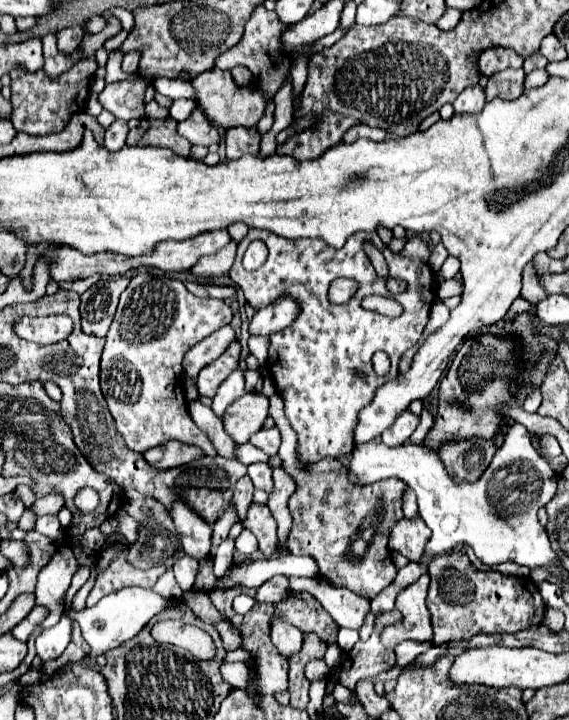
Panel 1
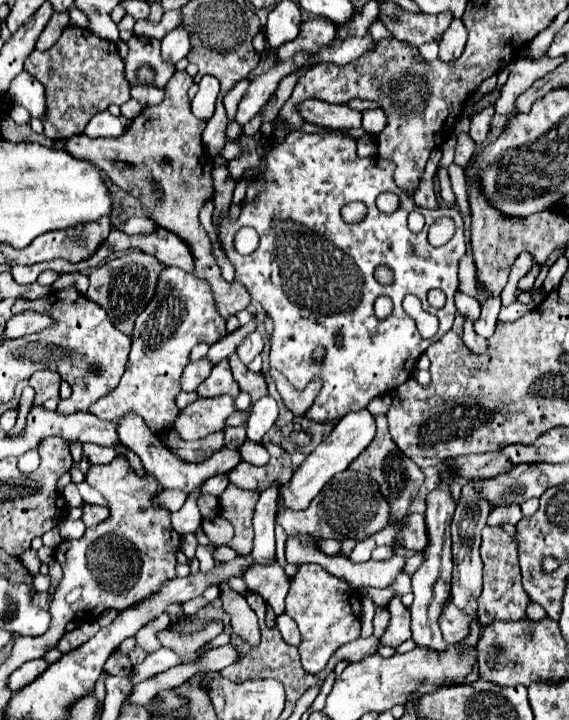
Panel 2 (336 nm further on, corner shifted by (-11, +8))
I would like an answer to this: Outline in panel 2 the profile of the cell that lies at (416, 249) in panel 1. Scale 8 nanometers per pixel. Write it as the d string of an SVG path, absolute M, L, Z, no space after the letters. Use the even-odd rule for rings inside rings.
M440 148L432 150L432 154L428 158L428 164L424 168L424 174L420 178L420 186L416 188L416 194L414 194L414 202L420 208L436 208L438 206L436 196L434 196L434 174L436 174L440 158L442 158Z

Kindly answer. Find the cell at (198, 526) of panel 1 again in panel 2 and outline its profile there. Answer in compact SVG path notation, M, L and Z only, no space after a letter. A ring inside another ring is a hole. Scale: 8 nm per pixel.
M124 414L124 418L120 418L116 422L116 430L118 430L120 442L124 446L128 446L130 450L134 450L142 458L144 468L150 474L154 474L164 488L180 488L184 492L192 492L196 486L204 484L204 480L208 480L208 478L212 478L216 474L226 474L228 470L232 470L232 466L236 466L238 462L242 462L240 450L232 450L232 448L222 448L212 458L208 458L208 460L204 460L200 464L182 462L170 450L166 450L166 446L156 438L156 434L152 434L152 430L148 428L148 424L138 414Z

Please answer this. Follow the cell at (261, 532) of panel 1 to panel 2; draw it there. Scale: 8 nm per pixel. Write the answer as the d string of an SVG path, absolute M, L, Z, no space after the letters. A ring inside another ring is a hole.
M302 564L298 574L290 584L290 592L286 596L286 614L294 618L300 628L302 644L300 644L300 658L302 668L310 674L318 674L328 658L344 644L356 640L360 636L360 602L358 588L350 586L348 582L328 574L318 564Z

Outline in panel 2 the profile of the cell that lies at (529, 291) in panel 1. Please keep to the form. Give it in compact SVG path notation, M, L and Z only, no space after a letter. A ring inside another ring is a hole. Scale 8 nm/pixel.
M534 263L530 272L528 272L528 274L526 274L518 282L518 289L520 289L522 292L528 292L532 288L536 278L538 277L540 270L540 266Z

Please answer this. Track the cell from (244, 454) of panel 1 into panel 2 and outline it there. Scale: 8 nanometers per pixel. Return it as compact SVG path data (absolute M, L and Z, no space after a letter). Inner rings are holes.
M166 268L158 280L156 296L136 320L132 350L120 384L94 402L88 412L110 422L116 422L126 412L136 412L146 420L152 432L168 430L180 412L174 398L180 392L180 376L190 362L190 350L200 342L214 344L224 334L226 322L216 312L210 284L180 268Z

